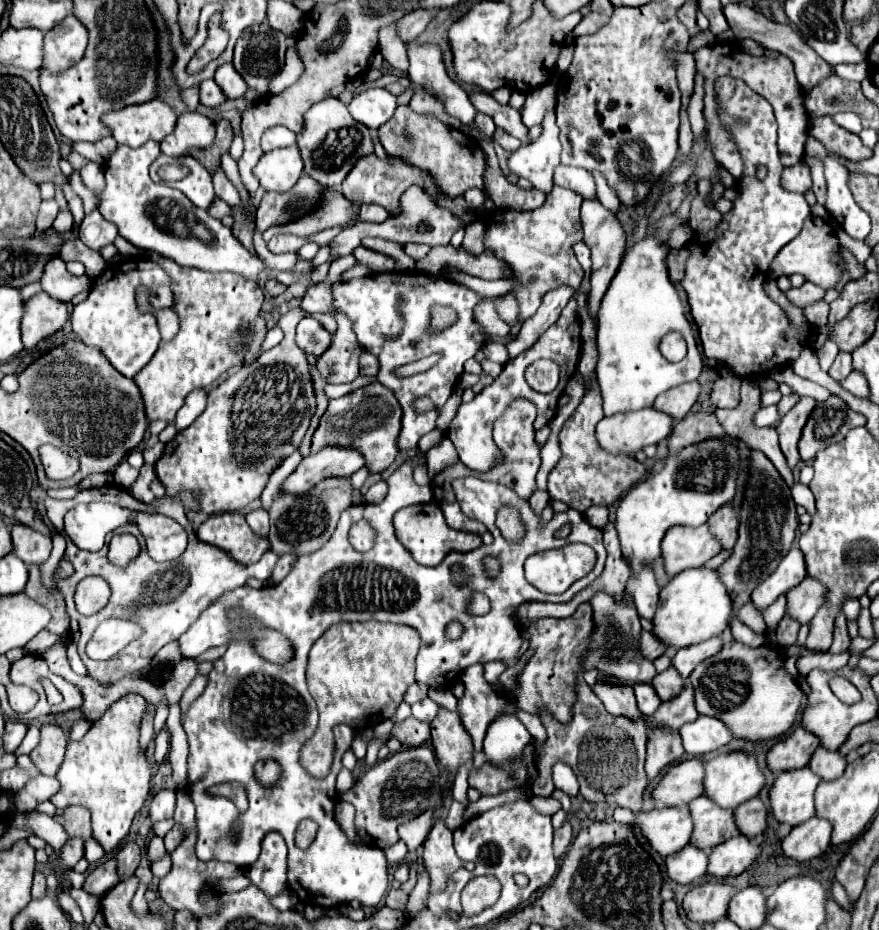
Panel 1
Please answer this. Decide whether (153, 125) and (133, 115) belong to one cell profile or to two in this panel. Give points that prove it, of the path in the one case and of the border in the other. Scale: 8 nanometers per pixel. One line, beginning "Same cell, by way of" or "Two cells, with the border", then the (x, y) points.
Same cell, by way of (141, 125)

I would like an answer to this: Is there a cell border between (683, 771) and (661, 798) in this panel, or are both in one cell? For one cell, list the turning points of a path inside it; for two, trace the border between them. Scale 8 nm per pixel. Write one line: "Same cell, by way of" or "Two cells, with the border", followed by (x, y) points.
Same cell, by way of (671, 782)

